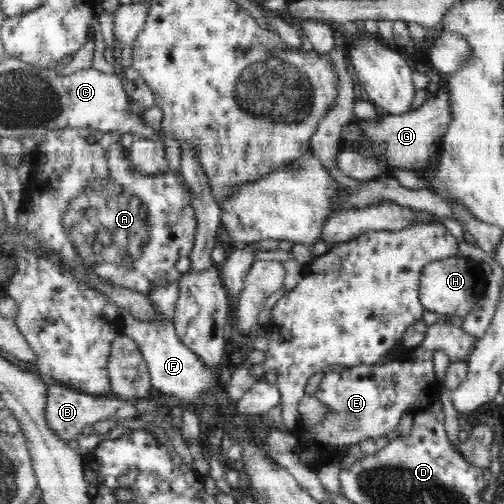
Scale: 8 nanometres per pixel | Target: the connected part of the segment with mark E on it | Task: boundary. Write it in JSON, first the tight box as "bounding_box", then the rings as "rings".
{"bounding_box":[292,321,476,469],"rings":[[[438,321],[427,326],[425,339],[408,354],[406,360],[380,362],[376,365],[359,364],[344,367],[340,372],[328,372],[322,378],[315,396],[328,409],[330,414],[314,429],[300,424],[292,432],[298,439],[297,452],[316,451],[320,455],[312,469],[328,458],[341,458],[340,452],[346,446],[354,446],[368,439],[374,442],[387,436],[398,427],[403,412],[412,415],[428,411],[433,402],[439,400],[438,388],[441,383],[435,376],[433,356],[437,349],[445,349],[451,359],[466,360],[475,346],[476,338],[466,333],[462,327]]]}

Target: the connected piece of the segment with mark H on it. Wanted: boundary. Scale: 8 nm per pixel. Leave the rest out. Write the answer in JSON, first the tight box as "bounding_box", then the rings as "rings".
{"bounding_box":[420,257,487,318],"rings":[[[446,257],[430,262],[420,274],[420,302],[426,310],[437,312],[440,315],[466,318],[466,315],[476,308],[478,300],[482,297],[487,284],[486,278],[487,275],[482,270],[481,263],[470,257]]]}

